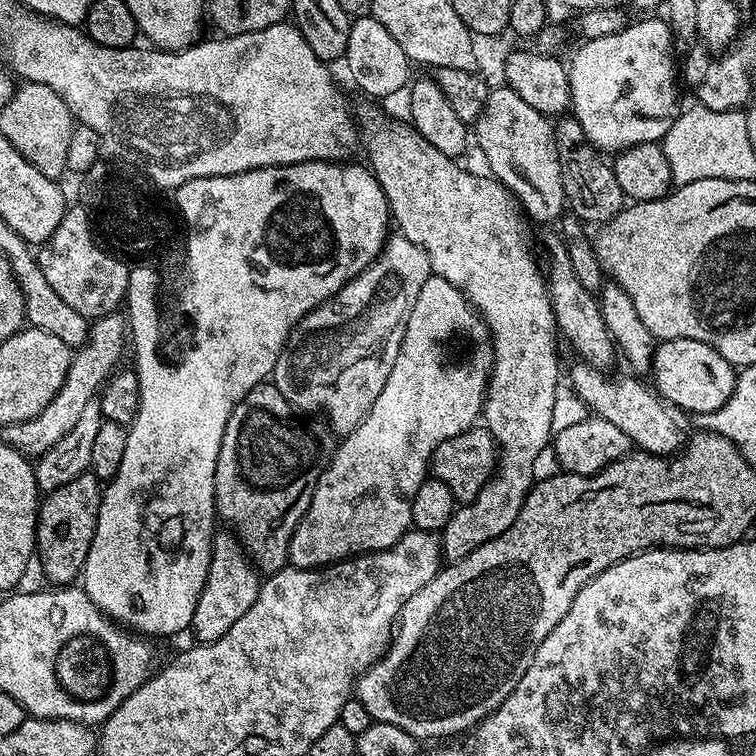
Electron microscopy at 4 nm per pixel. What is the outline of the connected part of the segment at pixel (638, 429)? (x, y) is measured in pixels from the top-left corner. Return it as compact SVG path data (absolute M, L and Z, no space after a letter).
M576 362L572 368L570 383L573 391L576 392L580 401L588 408L593 416L606 418L606 422L611 422L618 426L618 430L629 436L631 443L641 452L648 452L652 456L666 456L679 453L682 448L680 440L680 428L676 425L676 420L671 416L669 405L647 383L639 384L636 380L611 380L607 371L595 368L583 362Z

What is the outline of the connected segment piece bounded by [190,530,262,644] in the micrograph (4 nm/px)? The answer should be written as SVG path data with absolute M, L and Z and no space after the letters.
M217 531L212 537L210 570L202 594L198 598L198 606L194 606L190 632L191 635L196 635L195 639L202 644L222 638L222 634L226 634L226 630L230 630L230 626L234 626L234 622L238 622L238 618L242 618L242 614L246 614L246 610L254 606L262 583L261 573L249 560L248 553L240 545L240 541L231 531L223 531Z

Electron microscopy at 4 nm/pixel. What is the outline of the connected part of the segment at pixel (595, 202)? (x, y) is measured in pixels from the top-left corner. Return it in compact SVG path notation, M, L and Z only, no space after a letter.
M565 114L555 121L556 145L560 167L566 177L566 204L571 215L585 225L603 226L613 220L626 206L626 197L618 178L612 174L612 164L602 155L599 148L586 138L582 126L575 116Z

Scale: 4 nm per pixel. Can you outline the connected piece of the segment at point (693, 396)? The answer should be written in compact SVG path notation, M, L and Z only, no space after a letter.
M678 338L662 340L656 344L650 380L653 380L651 383L655 391L669 405L677 404L691 414L699 414L718 410L731 398L736 388L737 375L737 369L710 346L690 338Z

